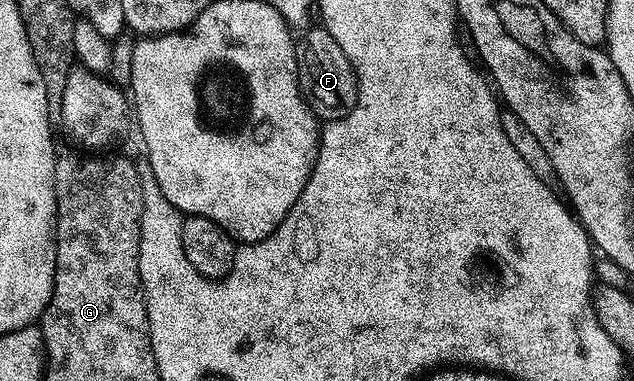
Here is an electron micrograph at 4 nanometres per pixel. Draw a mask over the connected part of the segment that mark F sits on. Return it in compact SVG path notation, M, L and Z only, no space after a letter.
M313 25L300 36L297 49L297 83L301 86L301 95L314 115L321 121L340 121L346 119L357 104L357 75L347 53L339 49L335 37L327 33L324 27Z

